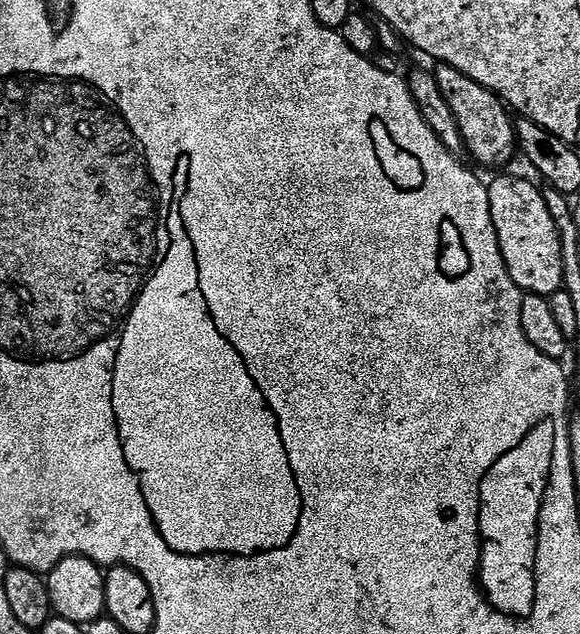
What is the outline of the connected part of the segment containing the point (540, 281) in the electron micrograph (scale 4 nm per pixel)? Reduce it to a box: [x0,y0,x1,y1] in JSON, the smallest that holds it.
[487,178,564,296]

